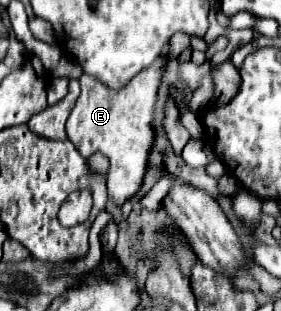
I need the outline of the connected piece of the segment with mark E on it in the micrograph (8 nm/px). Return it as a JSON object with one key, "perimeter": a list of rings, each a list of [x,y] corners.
{"perimeter":[[[169,44],[161,50],[161,56],[151,64],[151,68],[141,70],[125,88],[111,90],[105,88],[93,76],[83,74],[79,78],[81,96],[65,124],[67,138],[75,144],[83,158],[91,158],[95,152],[101,152],[109,158],[107,172],[107,194],[117,208],[121,208],[127,200],[131,200],[143,184],[147,156],[155,144],[153,130],[153,114],[157,92],[165,74],[165,56],[169,54]]]}

